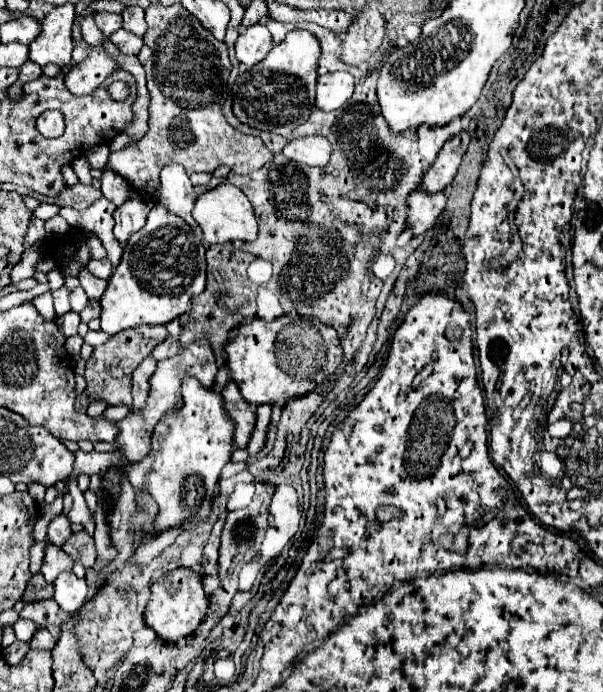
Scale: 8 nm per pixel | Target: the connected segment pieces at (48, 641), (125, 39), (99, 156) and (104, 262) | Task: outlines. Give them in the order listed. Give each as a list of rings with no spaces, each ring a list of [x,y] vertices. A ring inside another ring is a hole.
[[[38,628],[34,632],[34,636],[32,636],[32,640],[28,642],[28,646],[30,648],[42,648],[42,650],[48,648],[48,650],[52,650],[56,646],[56,640],[54,640],[54,636],[46,628]]]
[[[120,28],[118,32],[114,32],[114,36],[110,36],[110,40],[124,54],[138,54],[140,48],[142,48],[142,38],[126,32],[124,28]]]
[[[100,144],[100,146],[88,148],[86,158],[90,160],[90,166],[92,166],[92,168],[102,170],[102,168],[104,168],[104,164],[108,162],[108,154],[110,154],[110,148],[108,148],[106,144]]]
[[[102,258],[102,260],[90,260],[88,266],[90,274],[94,274],[96,278],[102,278],[102,280],[108,280],[110,274],[112,274],[112,264],[108,258]]]

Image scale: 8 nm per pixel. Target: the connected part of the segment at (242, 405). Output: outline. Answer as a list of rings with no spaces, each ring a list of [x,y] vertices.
[[[228,382],[222,390],[222,400],[228,416],[234,420],[234,446],[246,448],[248,438],[254,430],[256,422],[256,406],[248,404],[242,394],[238,392],[234,382]]]

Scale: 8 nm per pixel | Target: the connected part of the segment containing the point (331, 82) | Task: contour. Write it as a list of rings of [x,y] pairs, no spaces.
[[[348,72],[322,74],[316,80],[316,106],[324,112],[340,108],[354,92],[354,78]]]

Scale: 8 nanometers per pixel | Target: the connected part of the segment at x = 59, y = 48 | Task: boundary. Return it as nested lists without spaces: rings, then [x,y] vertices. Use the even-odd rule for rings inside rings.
[[[66,2],[62,6],[52,8],[42,20],[42,32],[38,38],[30,42],[30,60],[38,66],[70,64],[72,54],[72,20],[74,20],[74,4]]]

